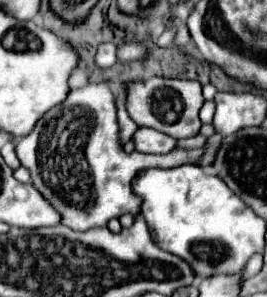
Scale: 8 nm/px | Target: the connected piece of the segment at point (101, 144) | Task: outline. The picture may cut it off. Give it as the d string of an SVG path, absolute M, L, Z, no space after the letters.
M108 81L90 83L82 89L72 89L68 99L62 105L50 109L34 127L30 135L26 135L16 145L16 155L22 165L30 171L32 185L42 193L44 199L50 199L50 205L60 213L62 225L70 227L72 231L88 231L94 227L106 227L110 219L118 219L124 213L138 215L142 207L142 197L132 191L132 179L138 171L158 167L178 167L182 163L198 163L204 155L206 147L200 149L176 149L166 155L144 155L144 153L124 153L118 137L118 119L116 119L116 105L114 93L110 91Z

